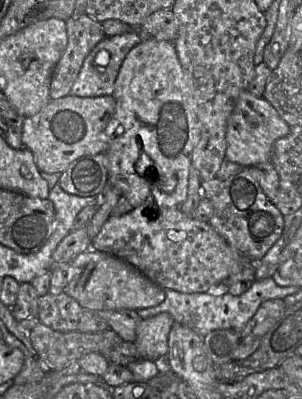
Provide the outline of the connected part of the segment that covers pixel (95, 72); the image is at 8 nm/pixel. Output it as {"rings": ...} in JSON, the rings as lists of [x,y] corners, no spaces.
{"rings":[[[136,29],[102,39],[86,56],[70,94],[79,97],[113,95],[114,83],[126,55],[141,40]]]}

